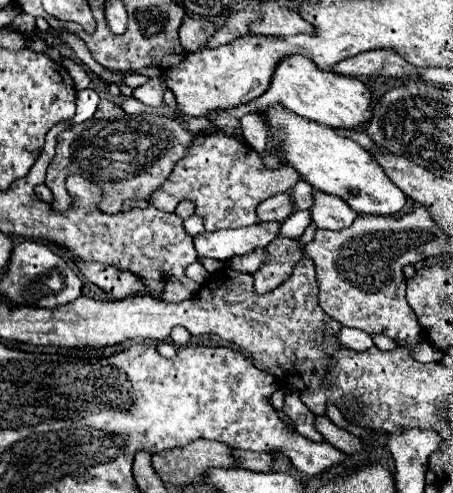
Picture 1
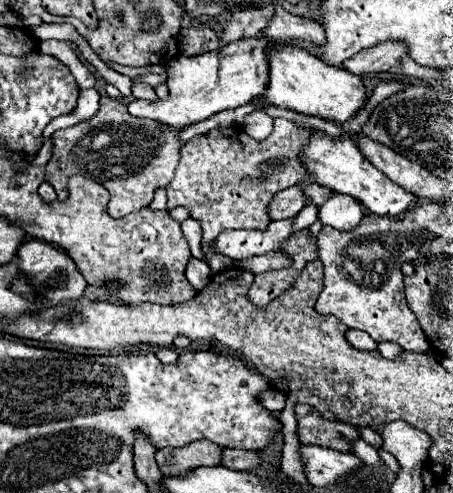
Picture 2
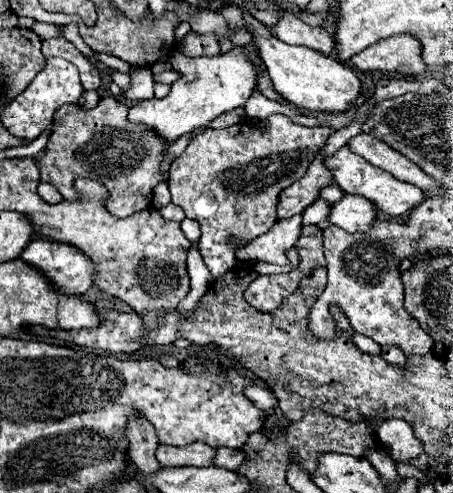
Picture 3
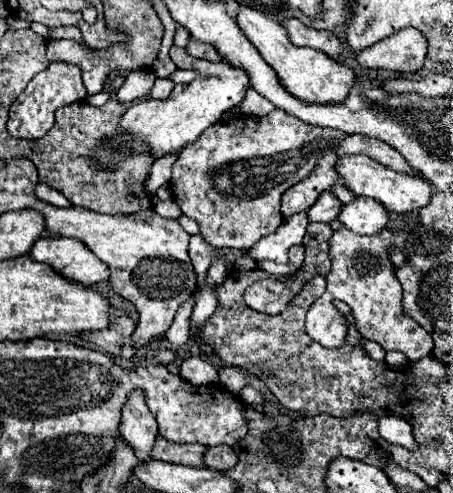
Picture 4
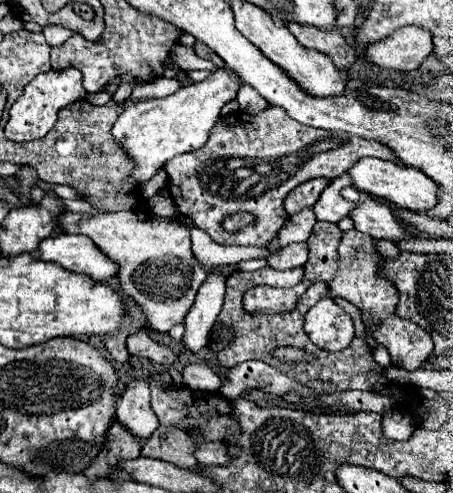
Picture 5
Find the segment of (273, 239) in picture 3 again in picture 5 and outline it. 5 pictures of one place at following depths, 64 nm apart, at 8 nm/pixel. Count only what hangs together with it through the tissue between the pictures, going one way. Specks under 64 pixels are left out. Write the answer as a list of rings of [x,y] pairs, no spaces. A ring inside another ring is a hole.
[[[306,208],[304,212],[290,216],[288,222],[284,224],[284,228],[276,234],[276,238],[270,244],[266,244],[266,248],[274,254],[274,252],[280,252],[284,246],[288,246],[292,242],[308,240],[314,222],[316,222],[316,218],[312,216],[312,208]]]

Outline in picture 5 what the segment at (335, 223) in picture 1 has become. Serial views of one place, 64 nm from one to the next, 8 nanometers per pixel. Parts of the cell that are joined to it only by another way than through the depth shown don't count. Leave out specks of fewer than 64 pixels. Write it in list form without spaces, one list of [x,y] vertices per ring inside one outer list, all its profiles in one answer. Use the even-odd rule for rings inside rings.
[[[366,198],[356,204],[356,208],[348,214],[348,218],[354,222],[354,228],[362,234],[370,234],[372,238],[384,238],[384,240],[402,240],[406,234],[402,226],[392,216],[392,210],[376,202],[372,198]]]

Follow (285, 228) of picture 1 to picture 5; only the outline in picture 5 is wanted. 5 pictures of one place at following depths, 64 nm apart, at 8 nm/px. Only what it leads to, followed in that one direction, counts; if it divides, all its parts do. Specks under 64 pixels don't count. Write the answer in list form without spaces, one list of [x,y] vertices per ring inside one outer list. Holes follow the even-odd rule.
[[[338,176],[330,182],[330,186],[320,194],[314,210],[316,220],[326,220],[326,222],[338,222],[340,218],[348,216],[348,208],[352,208],[354,202],[348,202],[340,196],[340,188],[351,186],[349,176]]]

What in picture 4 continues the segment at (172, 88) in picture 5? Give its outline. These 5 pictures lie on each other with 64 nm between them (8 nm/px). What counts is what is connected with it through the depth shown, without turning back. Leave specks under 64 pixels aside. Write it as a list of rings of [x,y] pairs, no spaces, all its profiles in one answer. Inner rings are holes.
[[[156,78],[156,82],[154,82],[154,88],[152,88],[152,92],[150,92],[150,98],[168,98],[170,96],[170,92],[172,92],[172,88],[174,88],[174,82],[172,80],[166,80],[166,78]]]

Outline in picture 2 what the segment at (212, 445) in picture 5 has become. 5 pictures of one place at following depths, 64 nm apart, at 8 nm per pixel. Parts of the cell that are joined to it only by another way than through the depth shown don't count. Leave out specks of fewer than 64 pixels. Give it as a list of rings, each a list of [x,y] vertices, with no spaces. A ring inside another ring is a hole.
[[[224,450],[222,464],[232,470],[256,470],[262,464],[262,456],[252,450]]]

